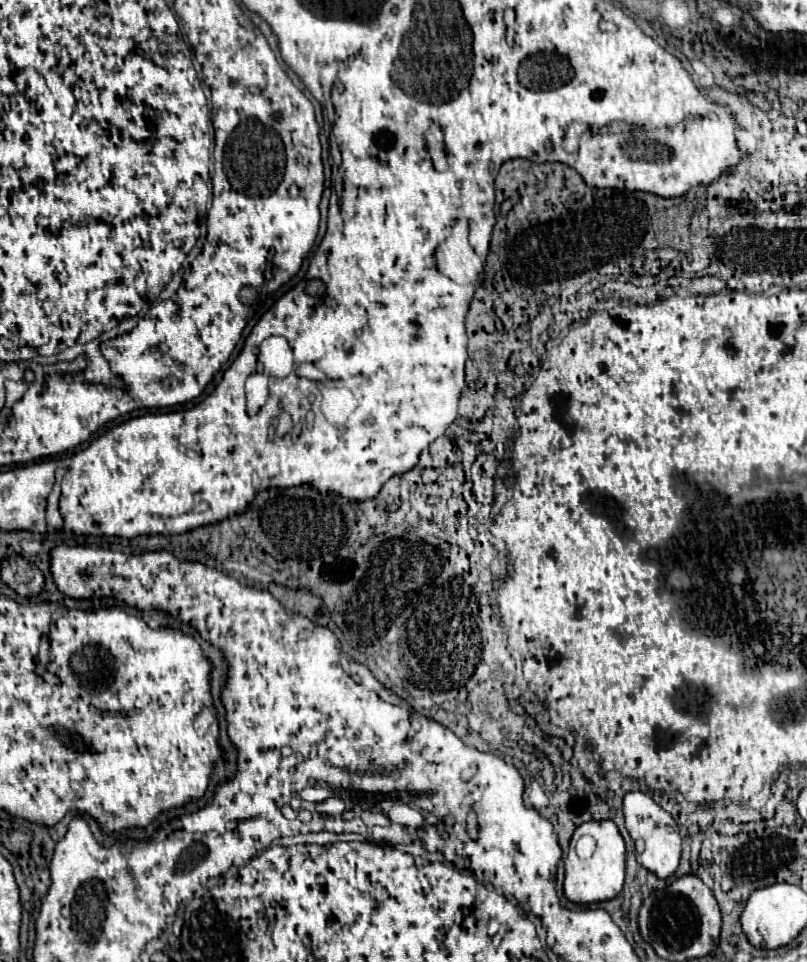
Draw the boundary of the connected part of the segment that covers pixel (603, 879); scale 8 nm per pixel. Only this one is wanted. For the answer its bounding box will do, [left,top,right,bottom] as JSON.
[565,821,625,903]

